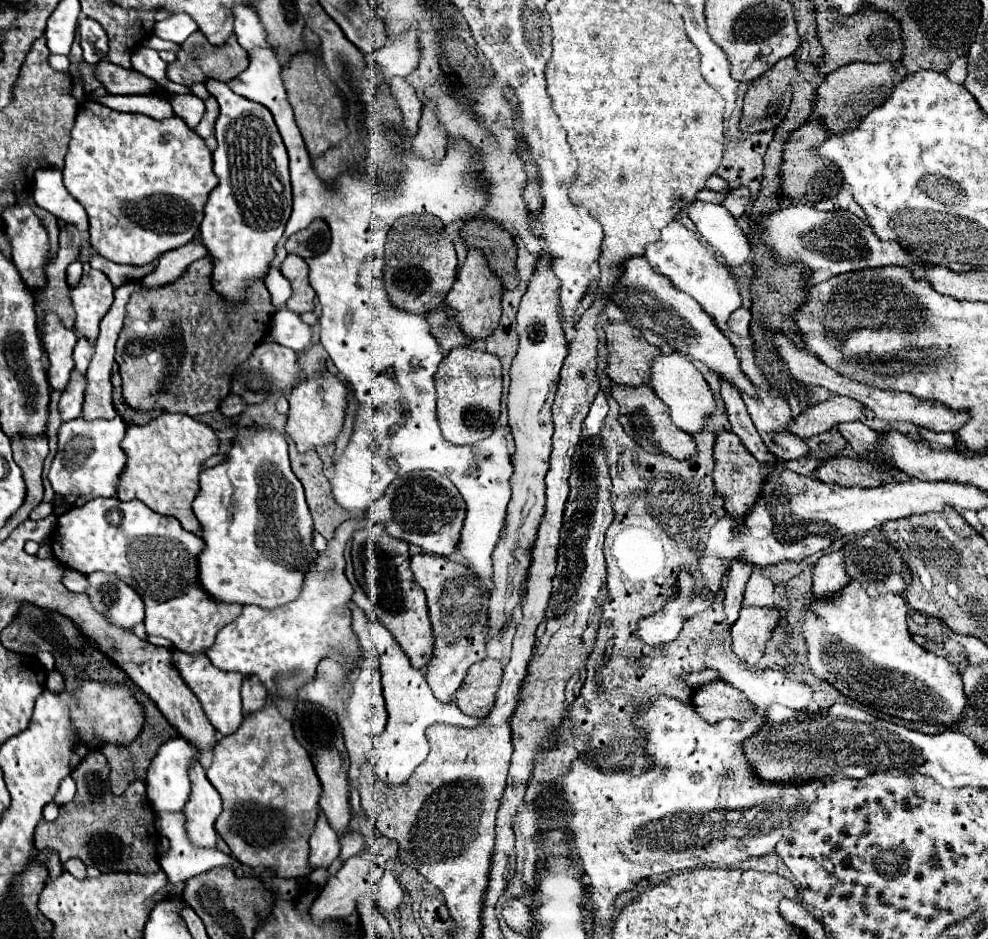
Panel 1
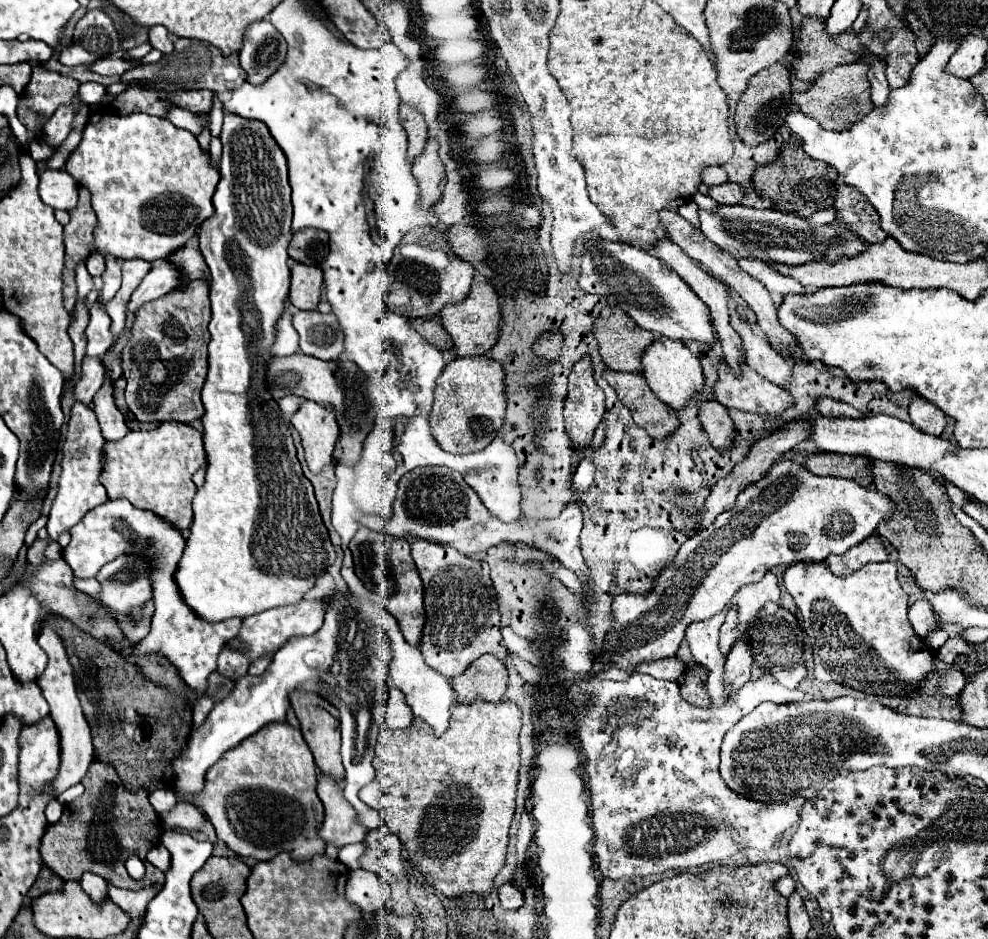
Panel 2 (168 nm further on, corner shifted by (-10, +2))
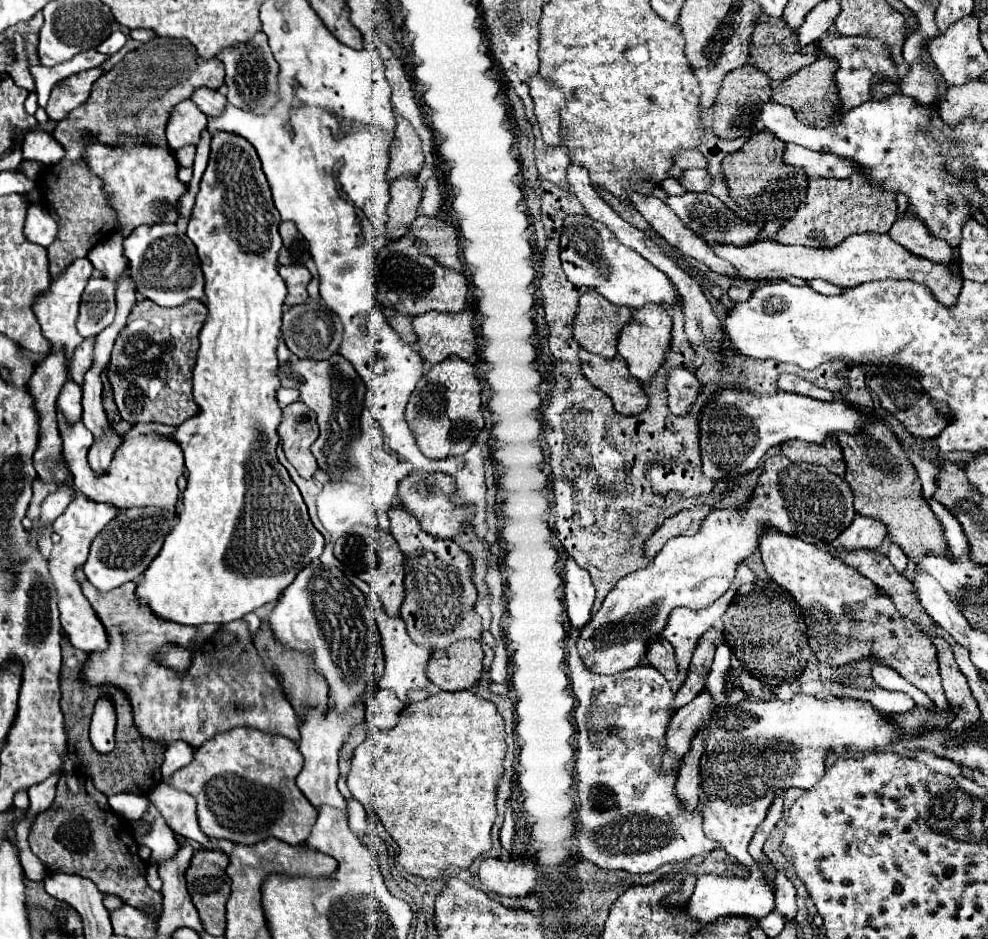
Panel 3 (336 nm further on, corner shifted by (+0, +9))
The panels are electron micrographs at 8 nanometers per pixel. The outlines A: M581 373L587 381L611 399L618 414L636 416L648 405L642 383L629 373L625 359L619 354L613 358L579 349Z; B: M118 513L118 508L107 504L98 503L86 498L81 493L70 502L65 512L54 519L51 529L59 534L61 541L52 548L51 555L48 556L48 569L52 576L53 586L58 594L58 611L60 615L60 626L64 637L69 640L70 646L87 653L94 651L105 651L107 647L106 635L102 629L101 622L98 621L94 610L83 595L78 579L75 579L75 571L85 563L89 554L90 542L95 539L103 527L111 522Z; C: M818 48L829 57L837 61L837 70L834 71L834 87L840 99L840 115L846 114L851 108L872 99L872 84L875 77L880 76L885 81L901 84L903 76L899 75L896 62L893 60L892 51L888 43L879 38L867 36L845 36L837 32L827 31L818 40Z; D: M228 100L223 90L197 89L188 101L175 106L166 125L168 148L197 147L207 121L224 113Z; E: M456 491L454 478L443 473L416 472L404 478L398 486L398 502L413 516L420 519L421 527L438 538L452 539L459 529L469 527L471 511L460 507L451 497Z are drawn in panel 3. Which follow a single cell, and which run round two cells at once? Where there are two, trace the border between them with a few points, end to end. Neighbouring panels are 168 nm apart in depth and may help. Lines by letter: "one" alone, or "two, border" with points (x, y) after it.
A: one
B: one
C: one
D: two, border (192, 99), (194, 104), (208, 118)
E: one

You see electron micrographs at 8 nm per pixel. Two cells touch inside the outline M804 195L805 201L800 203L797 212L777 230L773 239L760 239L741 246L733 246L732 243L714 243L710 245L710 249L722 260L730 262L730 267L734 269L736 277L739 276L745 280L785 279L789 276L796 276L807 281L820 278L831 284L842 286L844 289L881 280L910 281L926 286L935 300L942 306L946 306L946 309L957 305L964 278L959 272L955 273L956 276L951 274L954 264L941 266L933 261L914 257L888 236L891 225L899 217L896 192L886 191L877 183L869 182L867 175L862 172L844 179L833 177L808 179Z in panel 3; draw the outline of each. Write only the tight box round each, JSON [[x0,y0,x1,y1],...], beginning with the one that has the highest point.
[[774,175,898,249],[710,233,964,309]]

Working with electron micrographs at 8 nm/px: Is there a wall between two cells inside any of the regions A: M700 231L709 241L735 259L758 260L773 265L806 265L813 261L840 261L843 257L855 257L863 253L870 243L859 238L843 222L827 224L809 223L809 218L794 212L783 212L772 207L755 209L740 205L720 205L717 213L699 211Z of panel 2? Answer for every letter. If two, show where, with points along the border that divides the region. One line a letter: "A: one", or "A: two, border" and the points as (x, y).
A: one

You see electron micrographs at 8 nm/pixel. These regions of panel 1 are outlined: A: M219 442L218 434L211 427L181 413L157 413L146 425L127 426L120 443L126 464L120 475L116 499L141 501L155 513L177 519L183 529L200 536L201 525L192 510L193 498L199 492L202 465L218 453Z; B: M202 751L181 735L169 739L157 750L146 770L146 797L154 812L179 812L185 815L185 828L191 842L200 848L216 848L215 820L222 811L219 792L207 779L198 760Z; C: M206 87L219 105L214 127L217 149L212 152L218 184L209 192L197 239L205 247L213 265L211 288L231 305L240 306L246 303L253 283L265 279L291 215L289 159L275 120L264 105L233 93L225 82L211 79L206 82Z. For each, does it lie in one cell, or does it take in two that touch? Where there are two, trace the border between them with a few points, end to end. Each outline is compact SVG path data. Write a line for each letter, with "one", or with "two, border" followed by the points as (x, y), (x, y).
A: one
B: two, border (197, 760), (189, 767), (191, 787), (189, 797), (182, 810)
C: one

